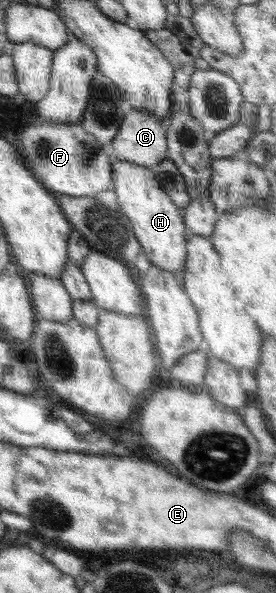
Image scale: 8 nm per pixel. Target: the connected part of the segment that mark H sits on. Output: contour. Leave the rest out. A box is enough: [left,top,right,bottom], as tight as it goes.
[111,161,190,277]

